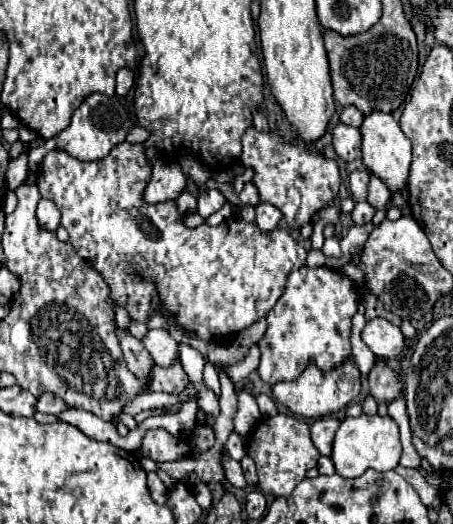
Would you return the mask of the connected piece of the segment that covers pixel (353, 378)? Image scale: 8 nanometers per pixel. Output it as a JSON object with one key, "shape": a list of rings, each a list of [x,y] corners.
{"shape":[[[346,361],[344,365],[332,369],[328,375],[322,373],[316,365],[308,365],[306,371],[296,379],[296,381],[282,381],[272,387],[274,399],[286,405],[294,415],[304,417],[304,419],[320,419],[320,417],[330,417],[336,415],[338,411],[346,409],[352,399],[360,393],[361,375],[354,361]]]}

